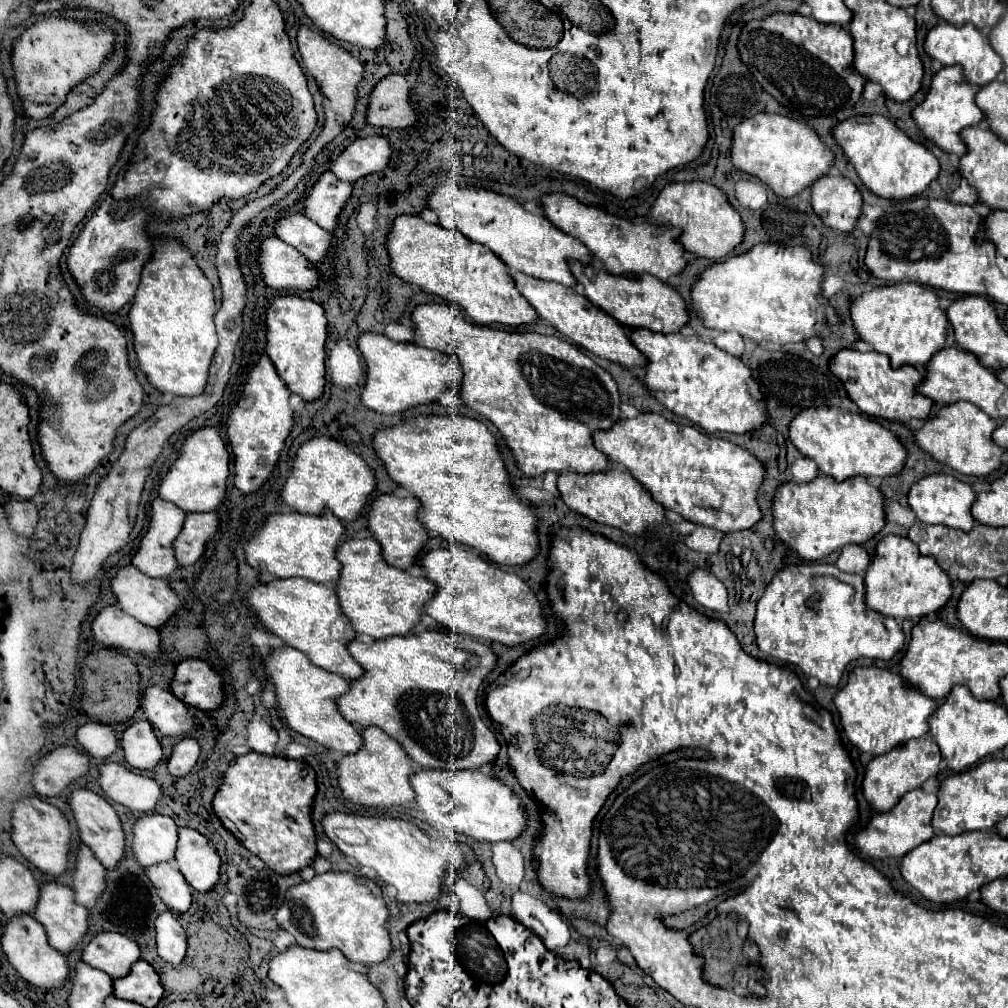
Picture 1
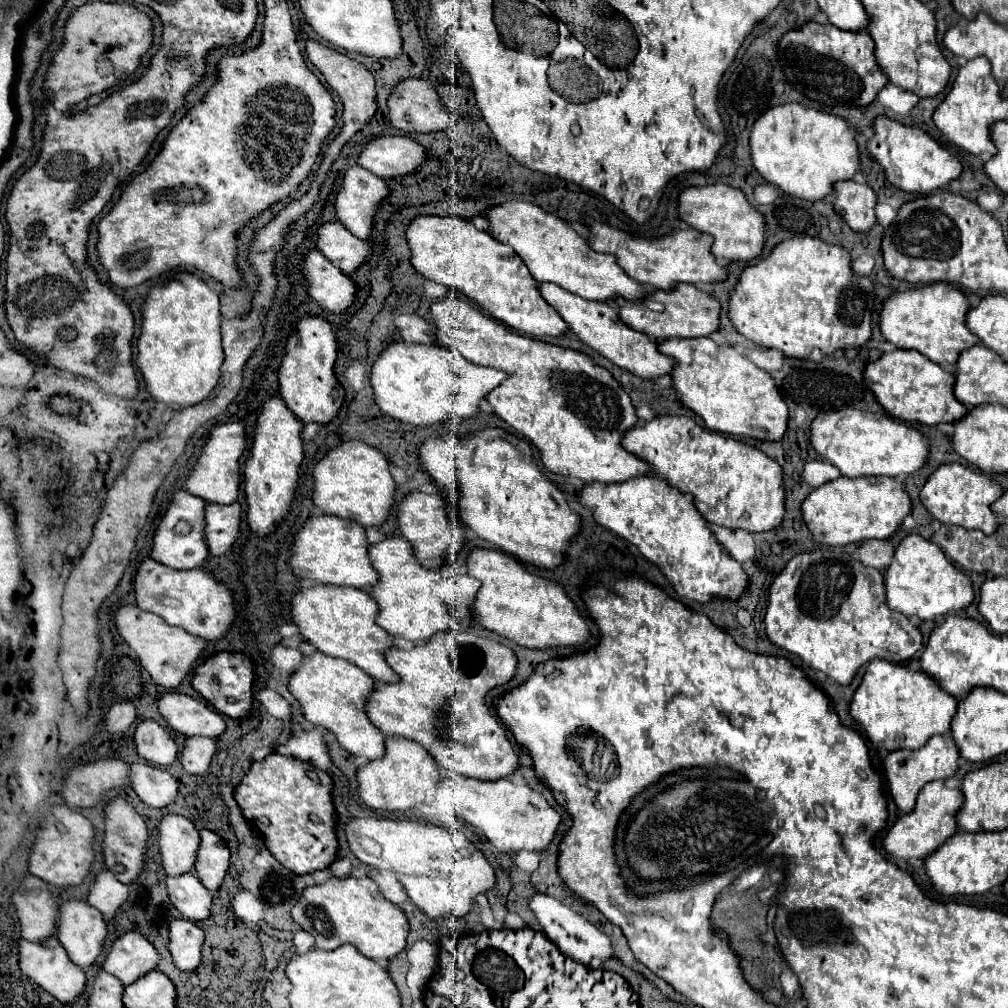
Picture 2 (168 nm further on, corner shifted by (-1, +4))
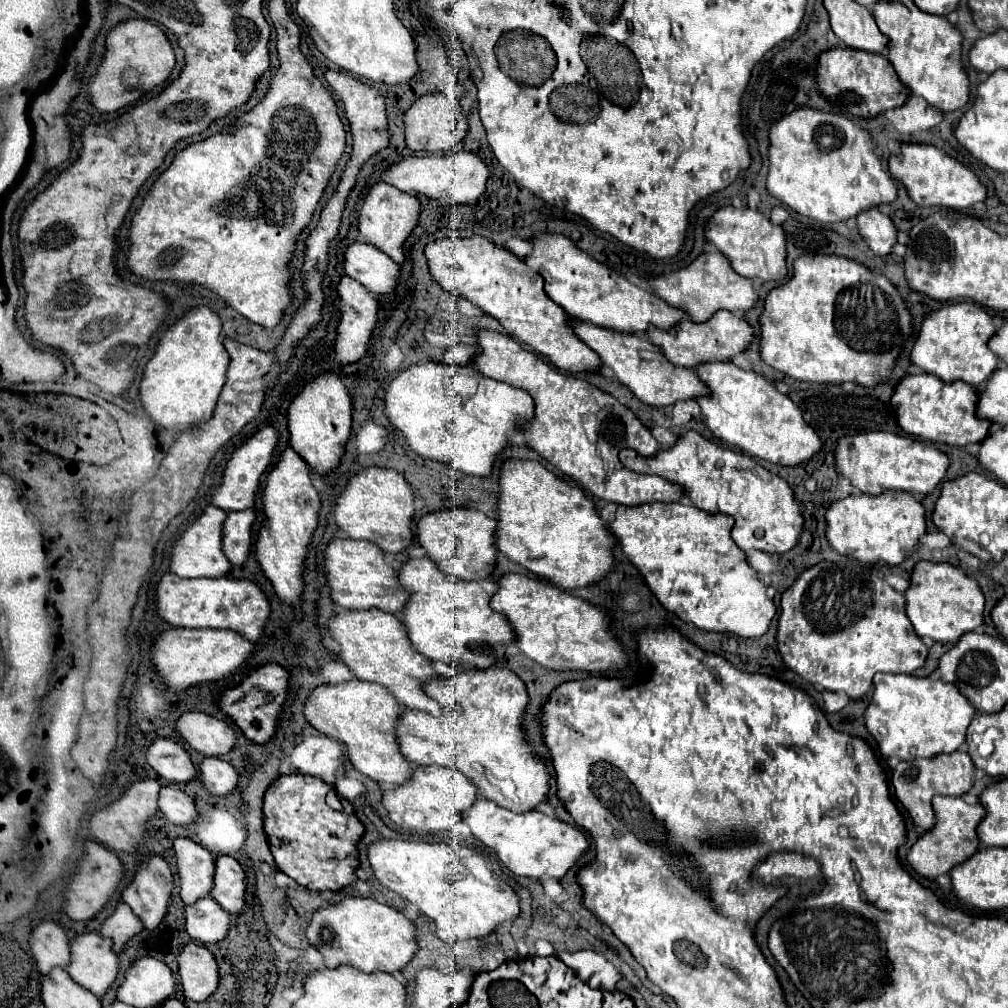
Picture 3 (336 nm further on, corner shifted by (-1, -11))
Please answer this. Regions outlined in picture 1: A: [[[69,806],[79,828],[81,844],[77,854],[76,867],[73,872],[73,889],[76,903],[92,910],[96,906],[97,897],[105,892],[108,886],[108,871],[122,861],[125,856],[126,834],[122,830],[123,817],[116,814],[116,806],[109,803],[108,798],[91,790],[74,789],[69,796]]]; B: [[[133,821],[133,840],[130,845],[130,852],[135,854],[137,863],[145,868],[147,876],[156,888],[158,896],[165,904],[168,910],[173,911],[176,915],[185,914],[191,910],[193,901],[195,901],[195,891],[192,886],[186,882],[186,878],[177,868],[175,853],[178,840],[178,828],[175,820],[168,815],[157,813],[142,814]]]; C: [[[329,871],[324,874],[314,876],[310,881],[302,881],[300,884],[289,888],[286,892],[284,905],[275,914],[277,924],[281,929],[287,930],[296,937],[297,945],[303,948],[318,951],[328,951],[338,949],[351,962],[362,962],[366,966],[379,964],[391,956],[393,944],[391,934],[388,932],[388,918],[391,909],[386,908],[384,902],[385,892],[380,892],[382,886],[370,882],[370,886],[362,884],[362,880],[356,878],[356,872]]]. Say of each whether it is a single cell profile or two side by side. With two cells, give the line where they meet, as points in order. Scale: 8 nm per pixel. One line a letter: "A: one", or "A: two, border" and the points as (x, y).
A: two, border (81, 844), (84, 844), (108, 870)
B: two, border (173, 862), (171, 860), (155, 863), (145, 869)
C: one

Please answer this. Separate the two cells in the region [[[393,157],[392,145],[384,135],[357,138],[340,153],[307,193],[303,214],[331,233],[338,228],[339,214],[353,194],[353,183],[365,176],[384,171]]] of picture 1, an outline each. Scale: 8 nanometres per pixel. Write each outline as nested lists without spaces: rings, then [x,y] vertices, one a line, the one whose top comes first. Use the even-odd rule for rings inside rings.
[[[384,135],[357,138],[340,153],[327,170],[339,179],[355,183],[384,171],[393,157],[392,145]]]
[[[324,169],[307,193],[303,214],[331,233],[338,228],[339,214],[353,194],[353,183],[339,180]]]

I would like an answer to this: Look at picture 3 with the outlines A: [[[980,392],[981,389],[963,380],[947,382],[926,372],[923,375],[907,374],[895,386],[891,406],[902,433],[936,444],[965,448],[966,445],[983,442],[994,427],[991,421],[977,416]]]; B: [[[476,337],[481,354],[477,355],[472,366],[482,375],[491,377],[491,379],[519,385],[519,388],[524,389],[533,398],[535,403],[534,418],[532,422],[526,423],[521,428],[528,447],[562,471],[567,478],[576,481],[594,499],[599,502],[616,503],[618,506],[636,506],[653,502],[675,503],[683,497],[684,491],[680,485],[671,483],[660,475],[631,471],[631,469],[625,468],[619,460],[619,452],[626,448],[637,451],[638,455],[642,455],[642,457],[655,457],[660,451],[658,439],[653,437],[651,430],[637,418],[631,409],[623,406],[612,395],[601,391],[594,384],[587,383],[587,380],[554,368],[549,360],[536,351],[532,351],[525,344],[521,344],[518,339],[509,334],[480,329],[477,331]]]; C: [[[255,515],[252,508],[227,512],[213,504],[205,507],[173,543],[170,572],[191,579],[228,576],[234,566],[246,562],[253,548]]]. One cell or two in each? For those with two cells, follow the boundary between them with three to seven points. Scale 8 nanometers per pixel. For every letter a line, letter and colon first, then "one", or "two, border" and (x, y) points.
A: one
B: one
C: two, border (228, 512), (223, 524), (222, 549), (228, 560), (234, 565)

